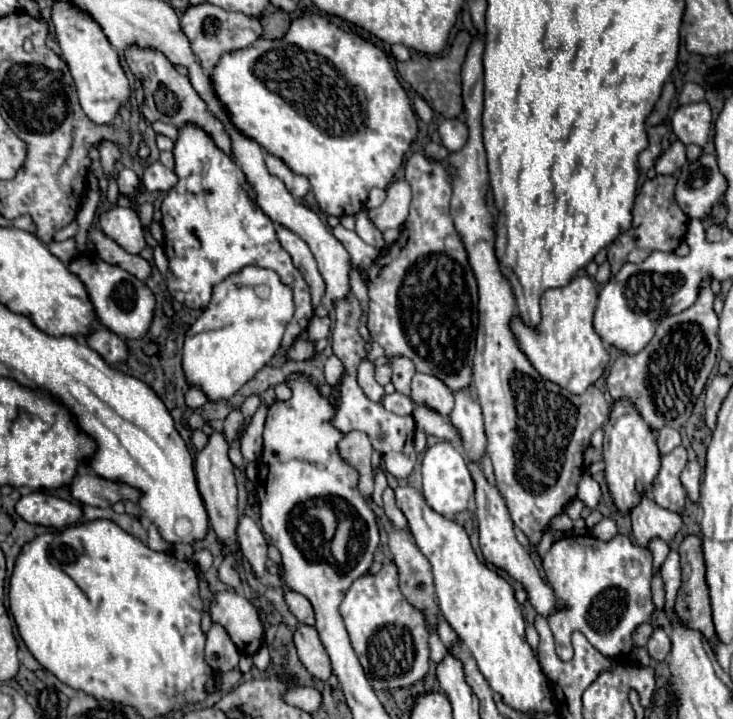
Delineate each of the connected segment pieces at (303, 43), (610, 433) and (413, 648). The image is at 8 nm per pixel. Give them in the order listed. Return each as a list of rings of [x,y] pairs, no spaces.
[[[318,14],[296,18],[288,34],[280,40],[258,38],[246,48],[224,54],[210,72],[210,80],[230,124],[246,138],[258,142],[268,154],[280,158],[294,174],[304,174],[312,184],[320,210],[330,216],[352,216],[366,204],[372,188],[386,188],[402,166],[402,158],[418,132],[410,98],[398,82],[384,50],[336,28]]]
[[[620,398],[614,402],[610,412],[610,422],[604,426],[604,462],[606,462],[606,482],[612,492],[614,504],[620,512],[632,510],[640,502],[640,496],[652,486],[660,470],[660,454],[656,446],[658,430],[652,430],[632,402]]]
[[[386,562],[378,574],[360,576],[346,592],[340,614],[354,652],[376,690],[408,688],[424,680],[430,660],[428,632],[422,614],[408,604],[398,588],[398,570],[394,562]]]

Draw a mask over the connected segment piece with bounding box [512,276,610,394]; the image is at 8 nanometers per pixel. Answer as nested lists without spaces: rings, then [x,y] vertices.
[[[576,276],[568,286],[546,290],[542,296],[540,328],[528,328],[520,318],[512,320],[512,332],[518,338],[520,350],[528,356],[532,366],[550,382],[566,388],[572,394],[582,394],[592,386],[610,362],[610,352],[602,346],[594,332],[592,316],[598,300],[598,290],[588,276]]]

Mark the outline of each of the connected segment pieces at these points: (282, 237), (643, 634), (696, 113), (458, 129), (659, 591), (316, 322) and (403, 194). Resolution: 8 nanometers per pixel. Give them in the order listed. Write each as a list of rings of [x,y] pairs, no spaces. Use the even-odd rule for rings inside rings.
[[[276,224],[276,234],[278,234],[278,240],[282,244],[282,248],[290,254],[294,266],[300,270],[300,274],[304,276],[308,288],[310,288],[310,294],[312,294],[312,304],[318,306],[320,304],[320,298],[324,296],[324,280],[320,278],[320,272],[316,268],[316,260],[308,248],[308,244],[298,236],[294,234],[292,230]]]
[[[650,622],[640,624],[640,626],[636,628],[636,632],[634,632],[634,644],[636,644],[636,646],[646,646],[650,634],[652,634],[652,626],[650,626]]]
[[[706,100],[680,106],[672,116],[672,130],[684,144],[704,146],[712,128],[710,104]]]
[[[456,118],[440,122],[438,134],[440,134],[440,140],[442,140],[442,144],[446,146],[448,152],[460,150],[466,144],[466,140],[468,140],[468,128],[466,128],[466,124],[456,120]]]
[[[654,572],[652,576],[652,600],[656,610],[664,608],[664,580],[660,576],[660,572]]]
[[[314,318],[308,326],[308,336],[310,340],[320,340],[320,338],[328,338],[328,332],[330,332],[330,318]]]
[[[398,178],[394,180],[388,188],[386,188],[386,200],[382,206],[370,210],[370,218],[372,222],[384,232],[392,226],[402,226],[404,220],[408,218],[408,208],[410,208],[410,200],[412,200],[412,192],[410,192],[410,184],[406,182],[406,178]]]

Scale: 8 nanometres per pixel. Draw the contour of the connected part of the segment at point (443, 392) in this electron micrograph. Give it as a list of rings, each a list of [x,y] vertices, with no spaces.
[[[414,374],[410,390],[412,390],[410,398],[416,406],[428,406],[430,410],[436,410],[440,416],[450,416],[454,408],[454,394],[436,376]]]

